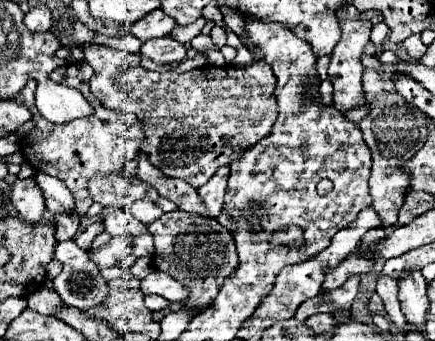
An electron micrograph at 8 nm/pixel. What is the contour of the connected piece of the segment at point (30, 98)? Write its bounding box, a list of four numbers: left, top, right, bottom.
[16,61,142,215]

